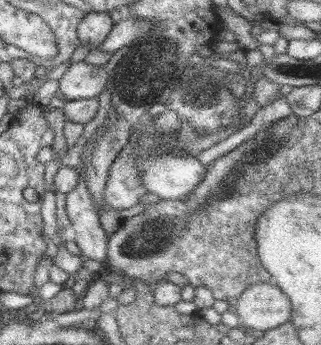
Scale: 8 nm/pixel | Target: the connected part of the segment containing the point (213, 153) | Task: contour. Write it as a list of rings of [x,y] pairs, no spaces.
[[[281,95],[279,98],[273,100],[271,103],[264,105],[258,109],[258,112],[249,120],[249,123],[240,130],[233,132],[227,138],[213,144],[209,149],[197,155],[197,161],[201,165],[206,166],[211,162],[221,158],[221,156],[229,153],[243,144],[243,142],[249,141],[251,138],[255,138],[259,131],[271,126],[273,122],[277,122],[283,118],[287,118],[292,115],[291,107]]]

